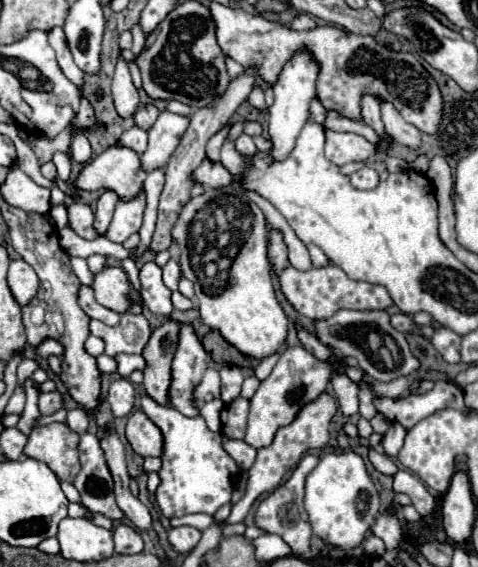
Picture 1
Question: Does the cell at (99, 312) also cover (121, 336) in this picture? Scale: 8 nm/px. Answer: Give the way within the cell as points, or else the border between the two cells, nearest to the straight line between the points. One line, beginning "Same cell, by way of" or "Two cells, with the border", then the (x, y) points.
Two cells, with the border (90, 319), (98, 319), (99, 321), (106, 323), (108, 326), (116, 327), (121, 325), (123, 315)

